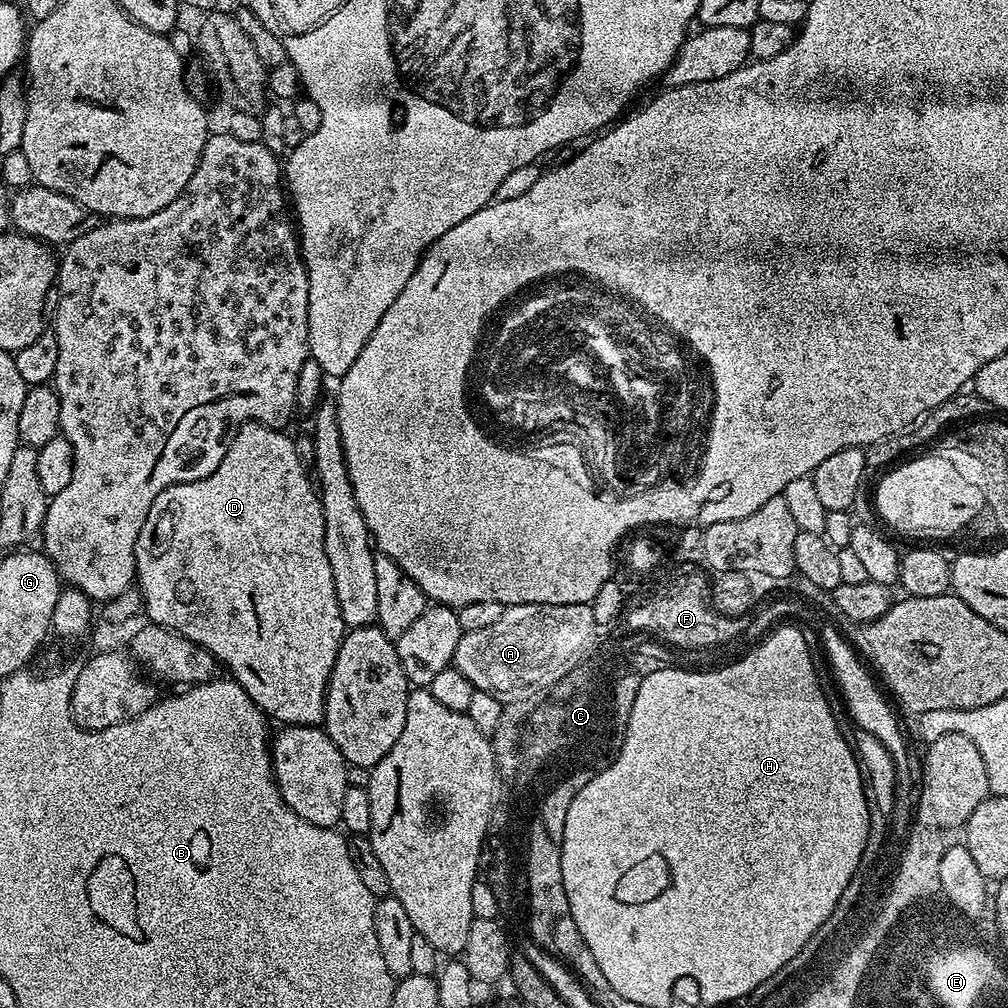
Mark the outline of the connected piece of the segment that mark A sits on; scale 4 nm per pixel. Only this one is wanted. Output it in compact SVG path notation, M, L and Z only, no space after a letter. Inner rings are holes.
M509 604L502 618L486 626L483 630L470 630L463 633L452 655L452 664L457 672L463 674L477 693L485 692L499 702L526 700L527 692L533 688L543 692L550 684L551 672L564 670L570 657L580 652L585 645L592 627L597 626L591 604Z

